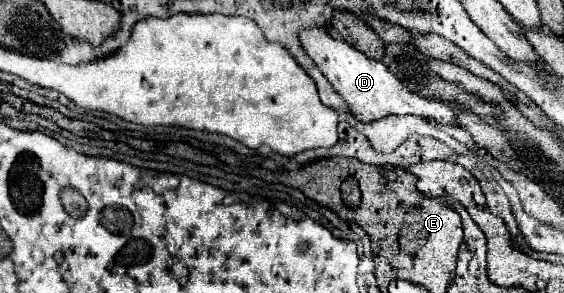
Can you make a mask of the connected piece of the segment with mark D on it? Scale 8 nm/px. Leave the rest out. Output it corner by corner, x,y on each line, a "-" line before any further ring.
305,28
301,30
299,38
301,38
301,46
305,48
305,52
319,66
319,70
333,84
333,88
343,96
343,100
349,106
349,112
359,122
373,122
389,114
397,114
397,116
411,114
411,116
421,116
421,118
435,118
435,122
443,126
459,126
449,106
409,92
381,62
367,58
359,50
355,50
349,42
333,38
323,28

